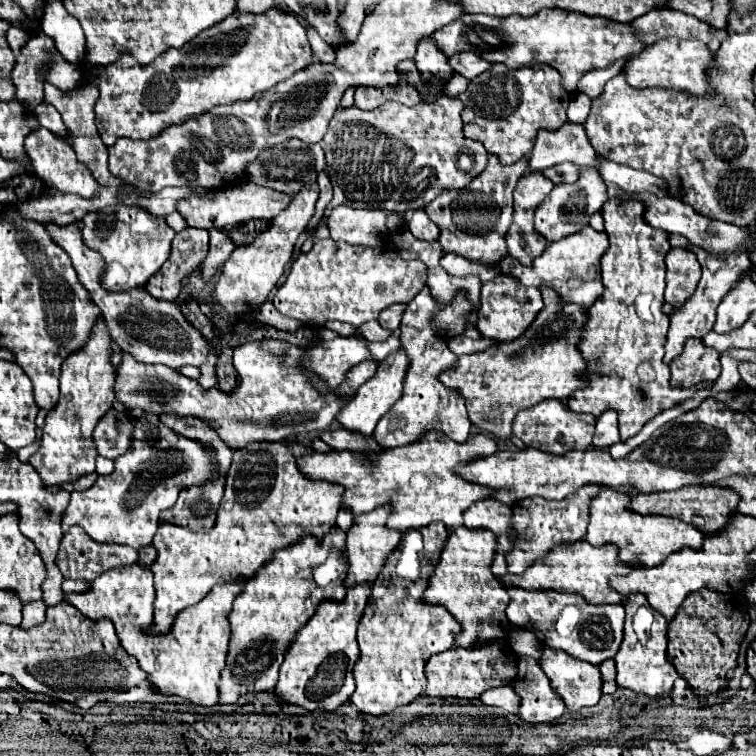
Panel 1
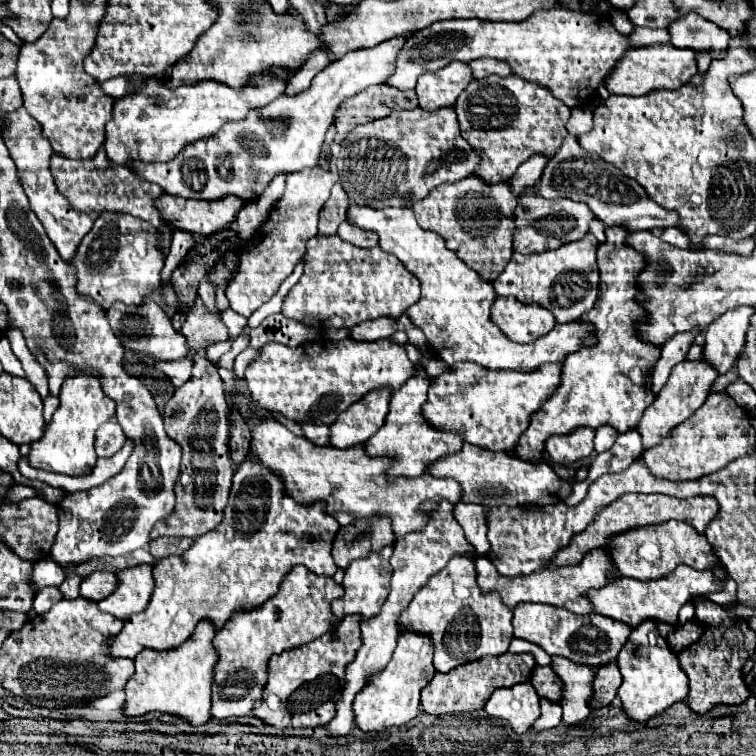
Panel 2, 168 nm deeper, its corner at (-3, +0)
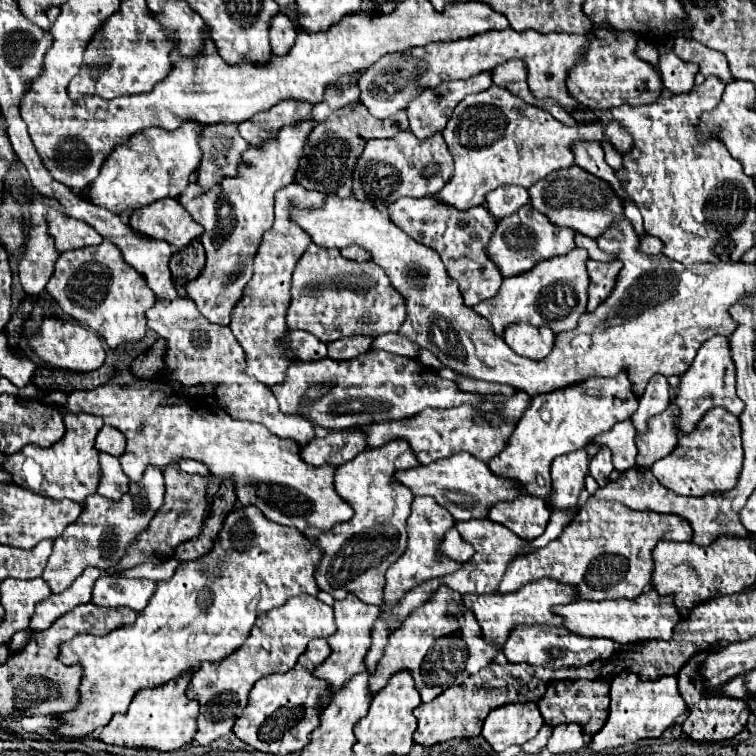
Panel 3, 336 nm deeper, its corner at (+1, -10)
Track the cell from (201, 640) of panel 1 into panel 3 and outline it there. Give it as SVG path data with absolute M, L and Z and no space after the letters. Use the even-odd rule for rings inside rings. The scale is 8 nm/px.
M181 675L179 679L171 679L163 687L143 689L131 701L131 707L125 715L113 715L109 725L103 727L99 739L105 743L117 743L127 747L151 747L157 751L175 751L183 745L189 745L195 737L195 715L199 711L199 703L187 697L191 675Z

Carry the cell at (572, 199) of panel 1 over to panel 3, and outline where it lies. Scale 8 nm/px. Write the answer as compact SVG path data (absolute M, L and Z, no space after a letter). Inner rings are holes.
M527 205L527 207L521 207L515 215L503 217L497 223L497 229L491 237L487 253L497 263L503 277L521 275L521 273L529 271L537 261L565 255L571 249L575 249L575 233L577 231L569 231L569 227L555 227L547 219L547 215L543 217L543 213L539 213L531 205Z

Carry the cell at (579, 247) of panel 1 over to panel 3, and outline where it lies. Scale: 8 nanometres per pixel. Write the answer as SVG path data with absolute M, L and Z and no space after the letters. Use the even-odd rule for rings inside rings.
M573 249L567 255L555 259L543 259L543 263L537 263L531 271L523 273L521 277L517 275L511 279L503 279L503 285L497 295L473 305L473 309L491 323L497 335L503 335L503 329L511 323L549 327L553 333L569 331L577 327L577 321L587 307L587 259L589 255L585 249Z

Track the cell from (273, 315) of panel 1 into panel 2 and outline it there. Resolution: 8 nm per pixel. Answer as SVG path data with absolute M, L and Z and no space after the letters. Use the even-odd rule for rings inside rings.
M337 183L331 189L331 197L321 209L319 215L319 233L323 235L333 235L337 233L337 227L345 221L345 211L347 211L347 193L343 193L343 187Z

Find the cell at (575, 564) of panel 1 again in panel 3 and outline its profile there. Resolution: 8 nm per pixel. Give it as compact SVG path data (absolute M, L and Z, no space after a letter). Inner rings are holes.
M539 579L533 581L525 587L521 587L519 591L513 593L497 593L497 595L463 595L461 605L463 609L471 609L483 629L485 639L491 641L499 641L499 645L503 645L513 629L513 625L553 625L553 627L561 627L563 625L563 617L555 615L551 609L553 605L559 603L571 603L579 599L575 587L571 585L561 585L553 579Z

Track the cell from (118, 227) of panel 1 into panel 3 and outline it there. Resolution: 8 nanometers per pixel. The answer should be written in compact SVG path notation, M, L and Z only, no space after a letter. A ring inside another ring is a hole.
M107 239L101 245L91 245L91 247L81 247L81 249L61 253L55 263L55 271L47 283L47 291L61 305L65 315L97 331L107 341L109 347L117 347L119 343L125 343L125 341L139 341L147 329L145 311L155 305L155 295L147 287L147 281L143 279L143 275L139 275L139 271L135 271L123 259L123 253L119 251L119 247L115 247L115 243Z

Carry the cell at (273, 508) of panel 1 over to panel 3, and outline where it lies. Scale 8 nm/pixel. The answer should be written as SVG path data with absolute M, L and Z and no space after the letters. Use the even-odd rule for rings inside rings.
M241 505L229 511L223 519L223 527L215 539L213 549L195 561L185 561L175 569L173 579L155 583L155 595L151 595L147 607L137 613L135 623L123 625L105 637L77 635L59 649L59 661L65 665L83 665L81 703L77 709L59 715L63 737L83 737L99 727L105 727L115 713L125 713L133 695L145 687L157 687L169 679L179 677L183 671L197 669L203 661L219 661L241 647L253 627L259 613L283 605L289 597L309 593L317 595L315 567L319 565L321 551L295 527L283 527L271 523L265 515L251 505Z

